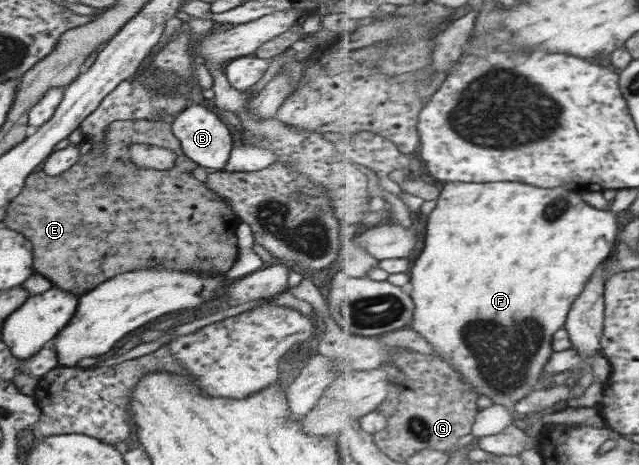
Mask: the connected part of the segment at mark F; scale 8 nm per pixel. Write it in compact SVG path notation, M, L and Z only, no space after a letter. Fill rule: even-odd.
M507 181L507 183L446 182L443 184L435 209L428 215L424 248L409 272L410 295L415 303L414 317L409 327L418 331L419 335L431 347L434 347L439 357L443 357L458 372L461 372L464 382L473 384L480 395L489 397L493 404L505 405L505 409L509 409L515 419L520 419L519 413L515 411L515 404L537 389L543 367L553 355L553 335L565 327L573 304L585 292L592 276L613 257L620 235L619 229L621 227L617 223L617 213L609 209L596 209L583 199L581 193L575 193L567 187L543 189L543 187L533 187L525 183L513 183L513 181Z

